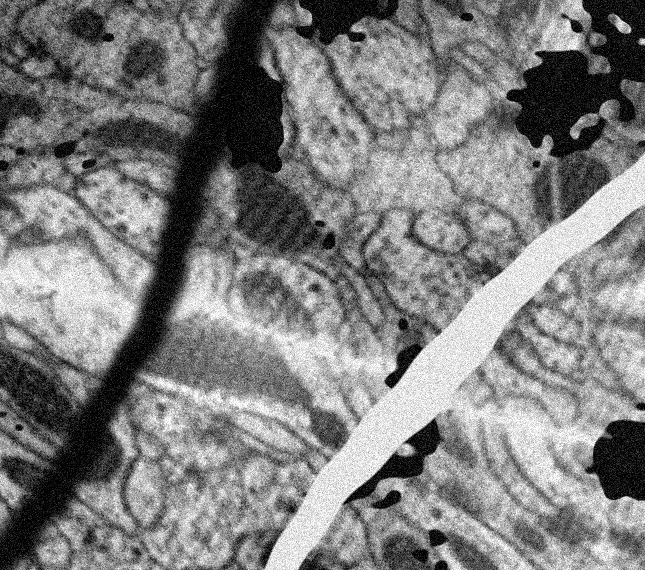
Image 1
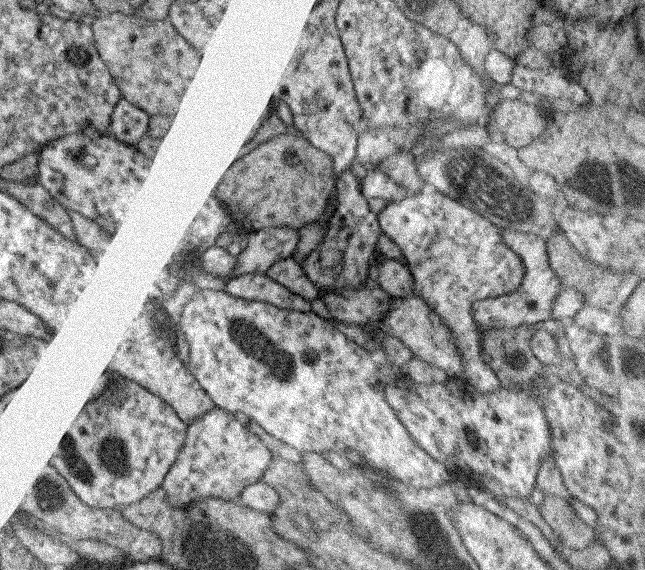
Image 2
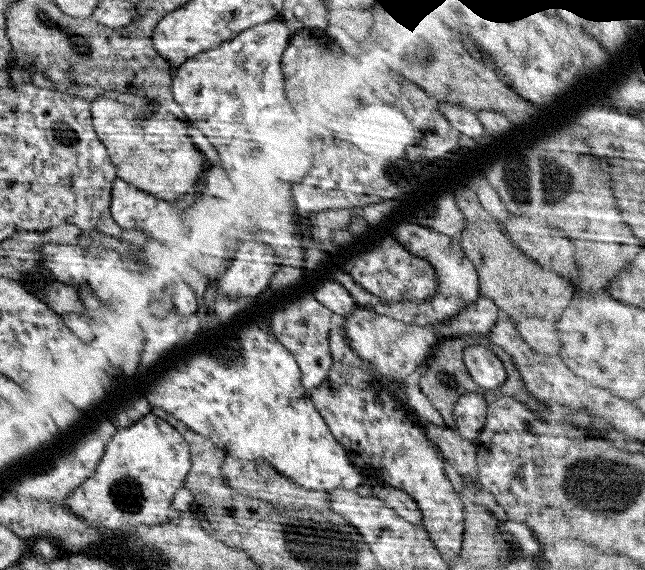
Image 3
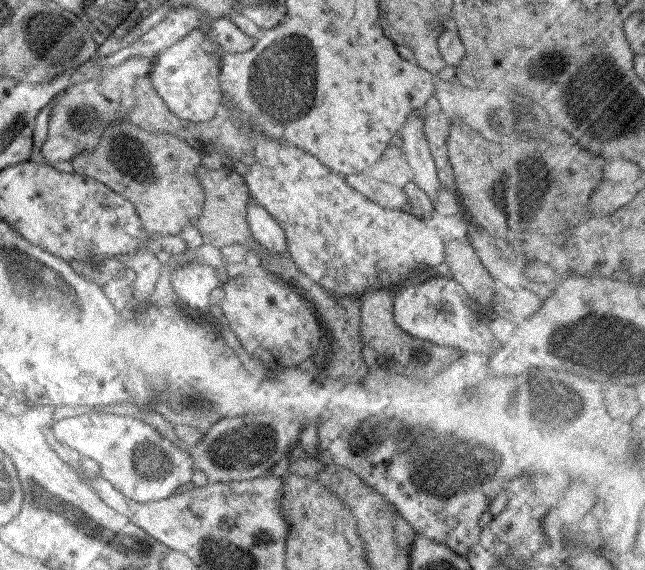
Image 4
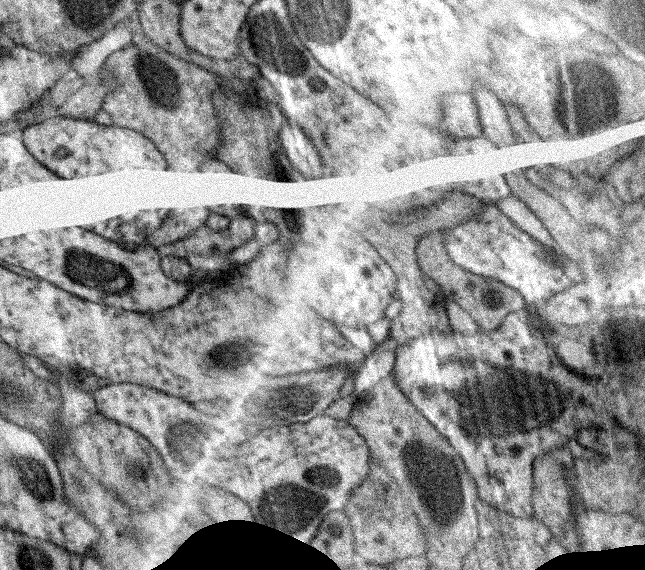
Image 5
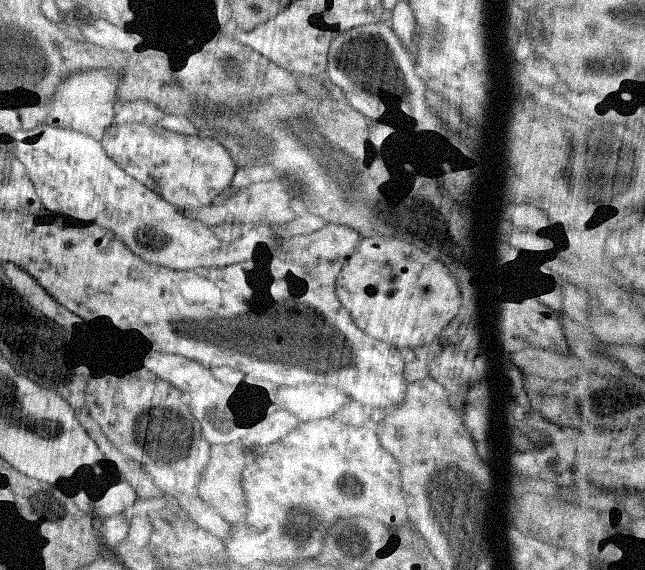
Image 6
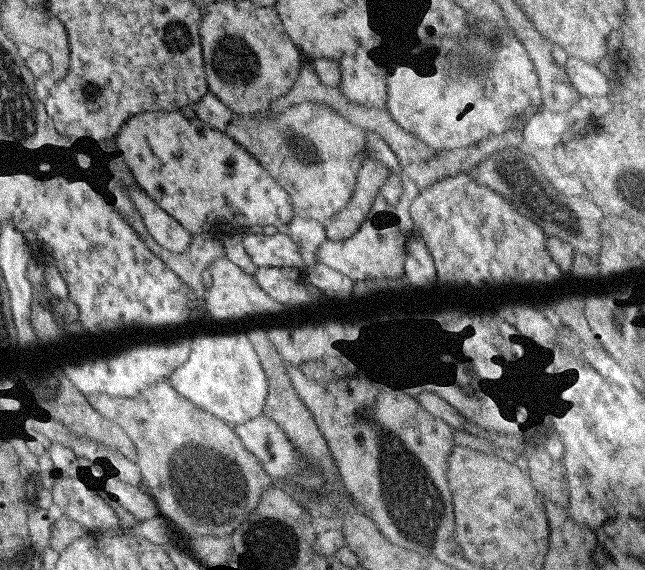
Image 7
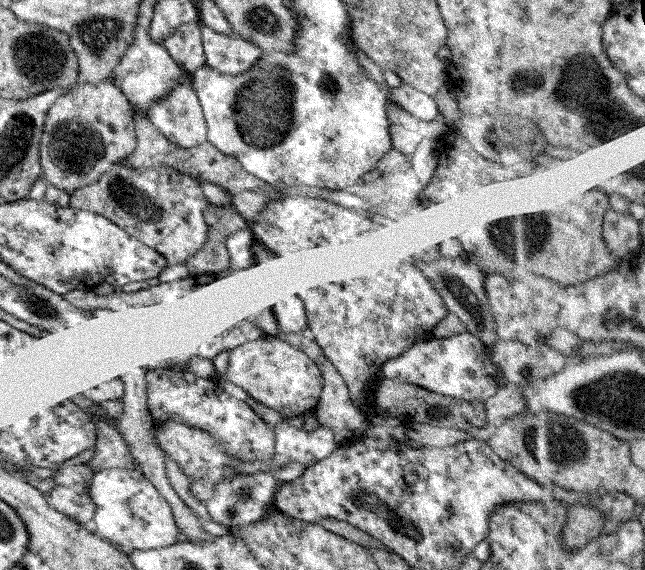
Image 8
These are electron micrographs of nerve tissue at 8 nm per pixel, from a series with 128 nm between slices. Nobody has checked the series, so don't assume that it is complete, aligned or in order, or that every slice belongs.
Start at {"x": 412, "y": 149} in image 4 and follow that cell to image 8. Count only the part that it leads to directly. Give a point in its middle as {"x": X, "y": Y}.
{"x": 406, "y": 132}

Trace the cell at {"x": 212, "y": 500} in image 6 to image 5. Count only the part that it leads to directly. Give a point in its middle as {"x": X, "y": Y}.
{"x": 228, "y": 513}

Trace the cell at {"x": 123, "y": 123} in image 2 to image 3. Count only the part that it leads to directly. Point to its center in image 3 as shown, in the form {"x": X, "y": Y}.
{"x": 133, "y": 210}

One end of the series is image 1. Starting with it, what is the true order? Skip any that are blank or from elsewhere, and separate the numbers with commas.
1, 6, 5, 4, 8, 7, 2, 3

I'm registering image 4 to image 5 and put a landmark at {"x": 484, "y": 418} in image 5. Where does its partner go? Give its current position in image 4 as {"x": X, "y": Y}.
{"x": 430, "y": 484}

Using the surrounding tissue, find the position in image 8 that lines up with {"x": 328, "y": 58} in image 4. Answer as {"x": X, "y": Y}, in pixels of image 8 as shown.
{"x": 316, "y": 78}

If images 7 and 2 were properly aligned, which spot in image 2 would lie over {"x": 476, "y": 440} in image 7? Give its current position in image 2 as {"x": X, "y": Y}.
{"x": 497, "y": 508}

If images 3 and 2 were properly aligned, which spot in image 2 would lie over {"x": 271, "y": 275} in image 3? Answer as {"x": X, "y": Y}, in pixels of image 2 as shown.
{"x": 313, "y": 226}

